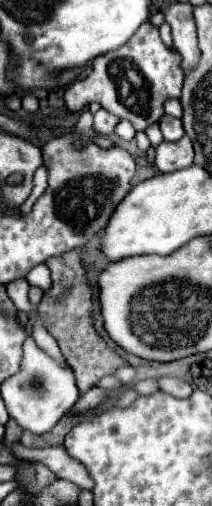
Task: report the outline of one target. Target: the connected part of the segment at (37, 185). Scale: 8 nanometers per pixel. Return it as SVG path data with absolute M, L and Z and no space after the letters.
M41 166L34 174L33 189L28 199L20 206L21 214L27 214L32 210L37 199L45 192L48 186L48 173L44 166Z

